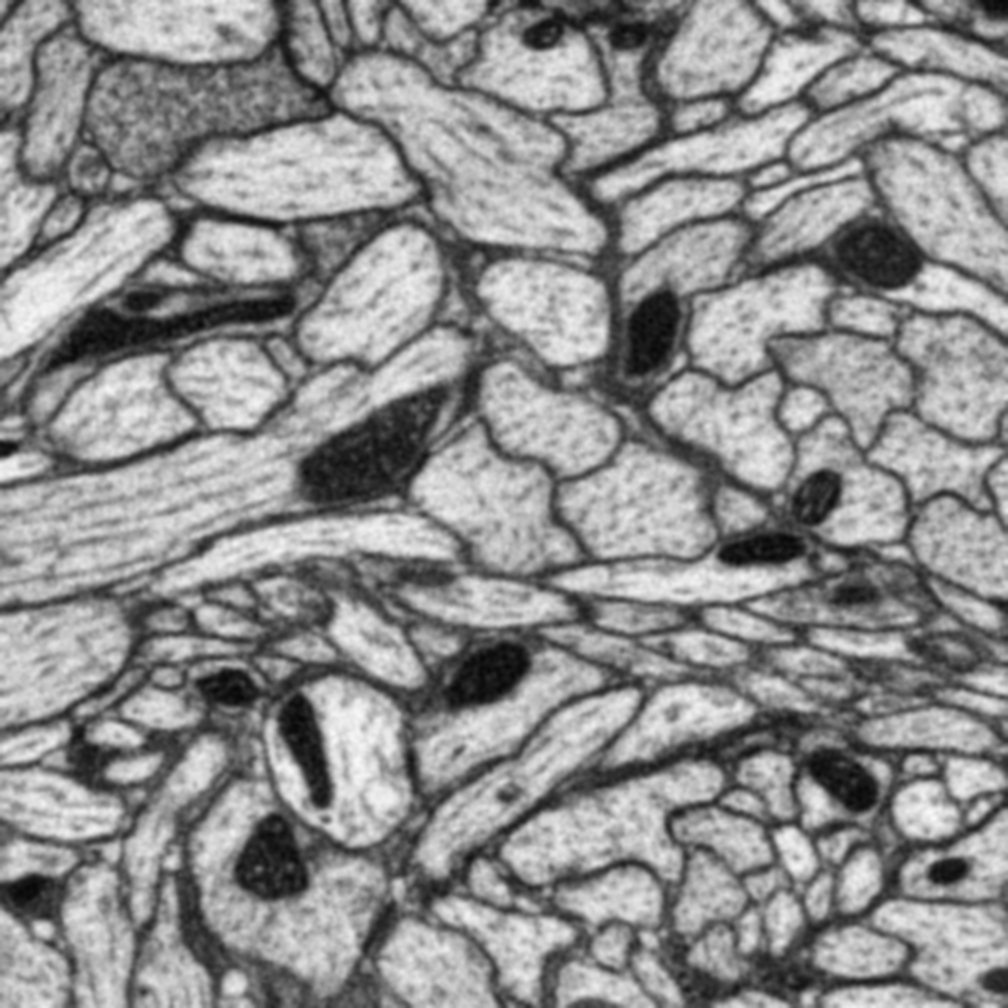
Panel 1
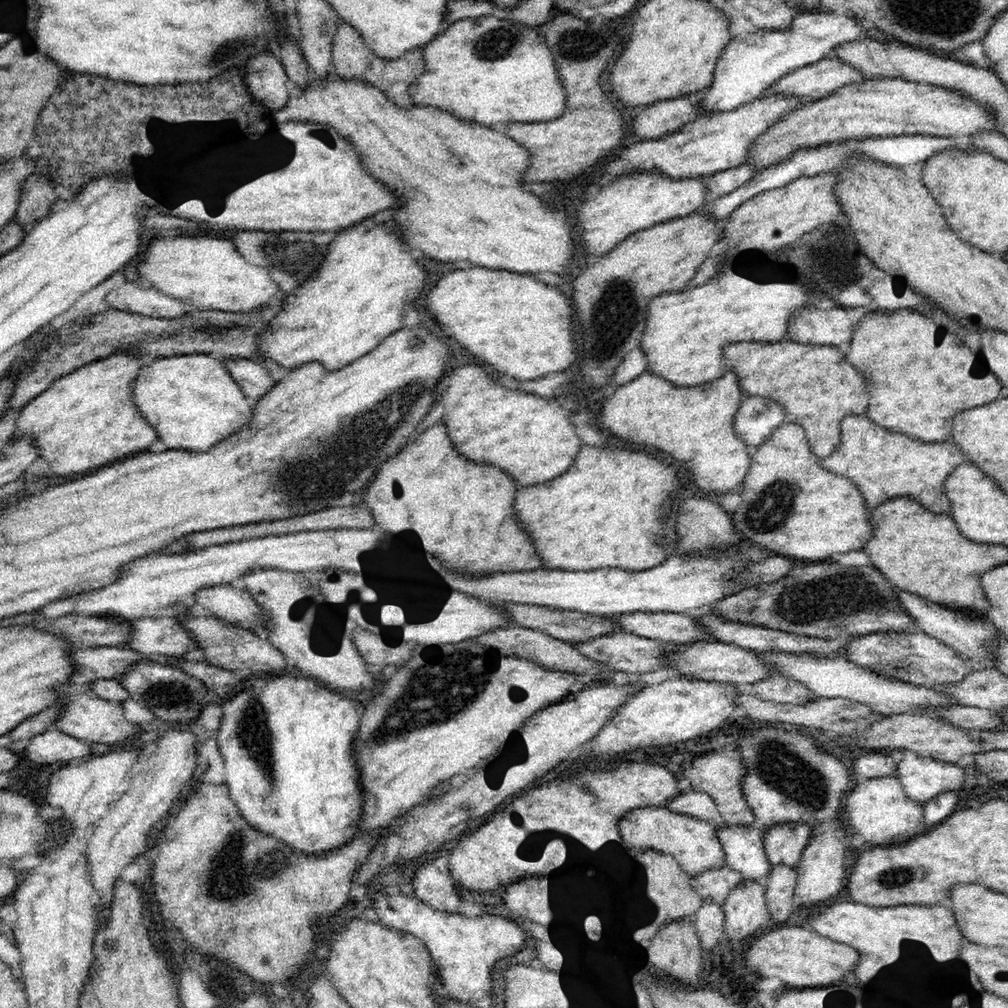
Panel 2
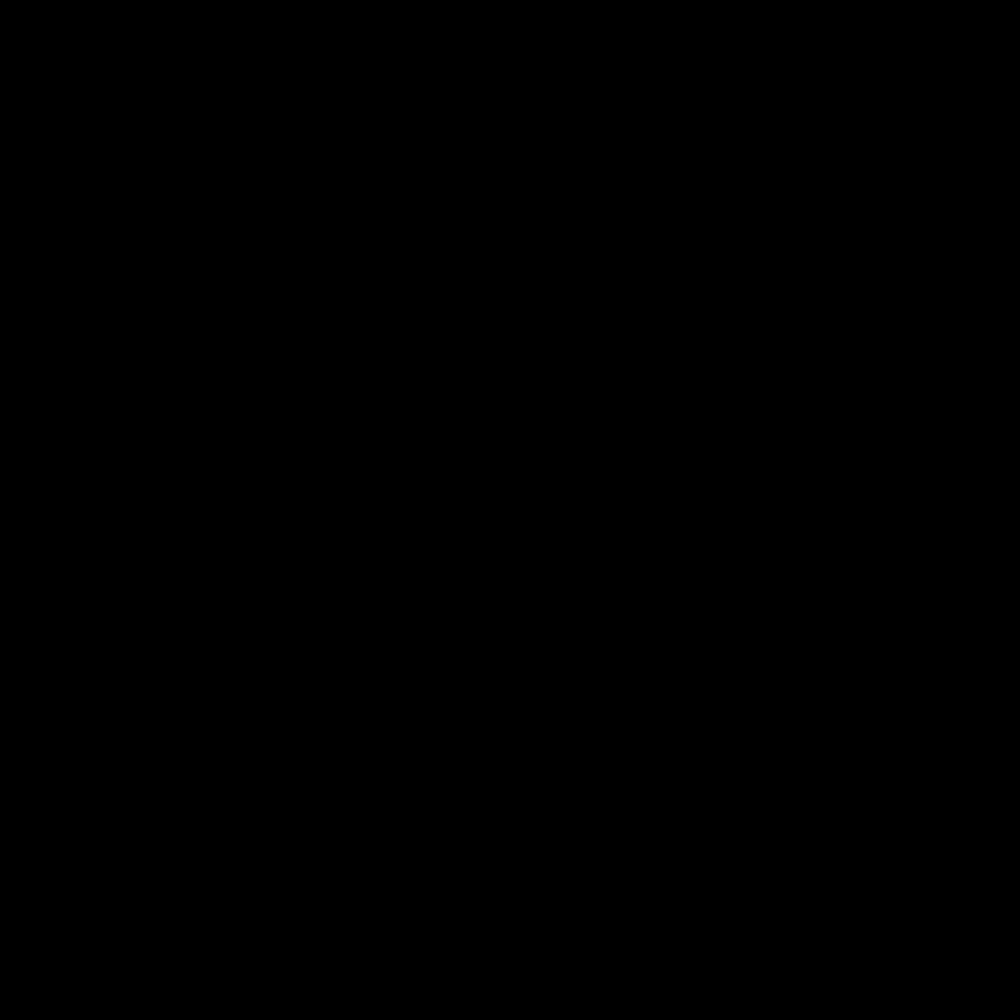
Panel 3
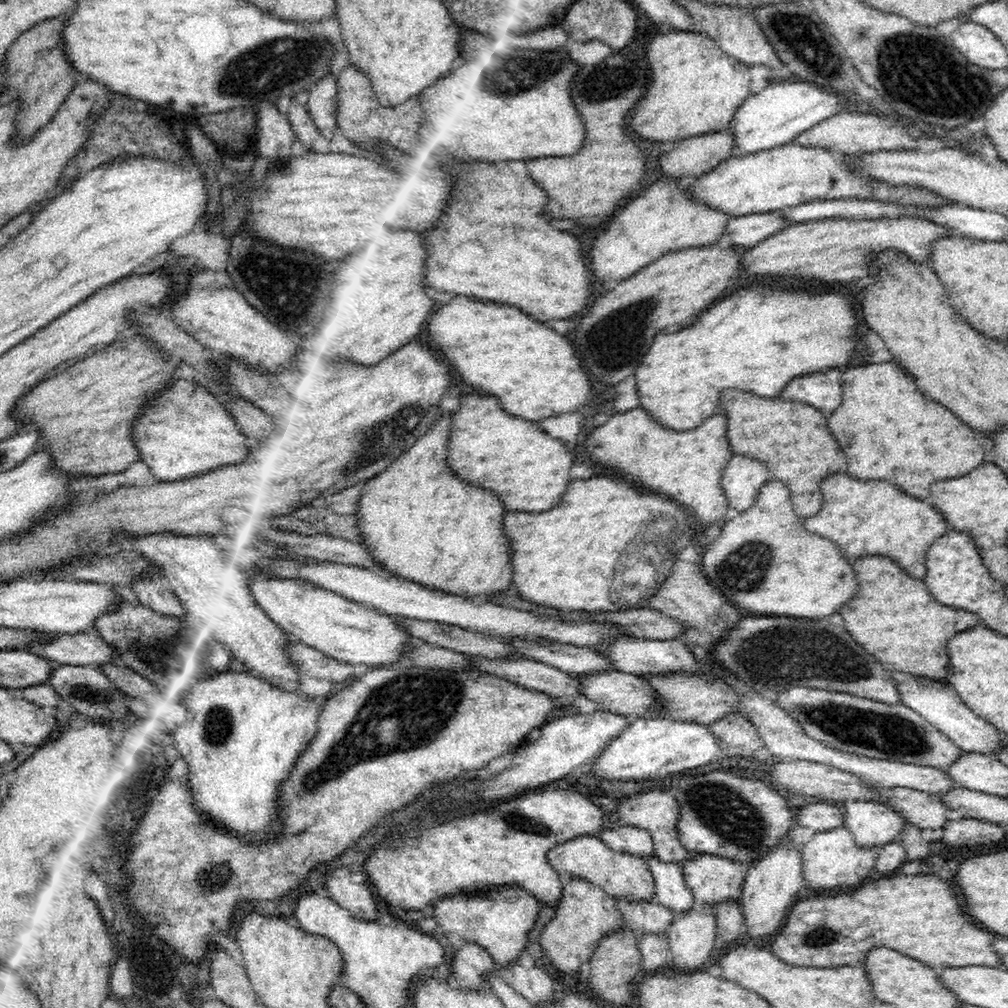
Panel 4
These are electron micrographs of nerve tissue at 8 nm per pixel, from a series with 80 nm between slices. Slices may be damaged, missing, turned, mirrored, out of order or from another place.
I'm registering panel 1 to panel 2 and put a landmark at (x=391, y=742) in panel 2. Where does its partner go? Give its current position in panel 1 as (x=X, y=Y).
(x=435, y=730)

